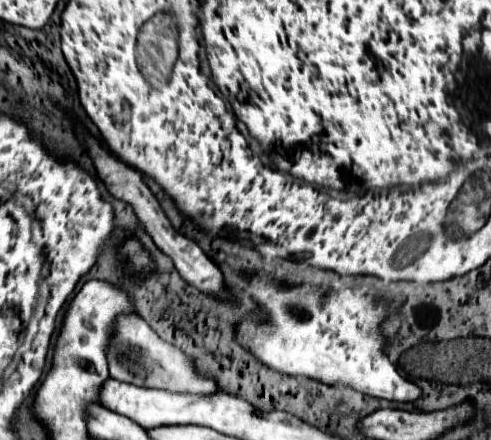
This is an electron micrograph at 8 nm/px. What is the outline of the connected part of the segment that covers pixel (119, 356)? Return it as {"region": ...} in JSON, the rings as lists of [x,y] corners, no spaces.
{"region":[[[133,314],[119,316],[119,320],[115,320],[115,332],[109,344],[111,344],[107,352],[109,376],[119,382],[127,382],[143,388],[155,388],[155,390],[201,394],[201,396],[215,394],[221,390],[213,376],[199,374],[191,356],[187,356],[173,344],[161,340],[139,316]]]}

